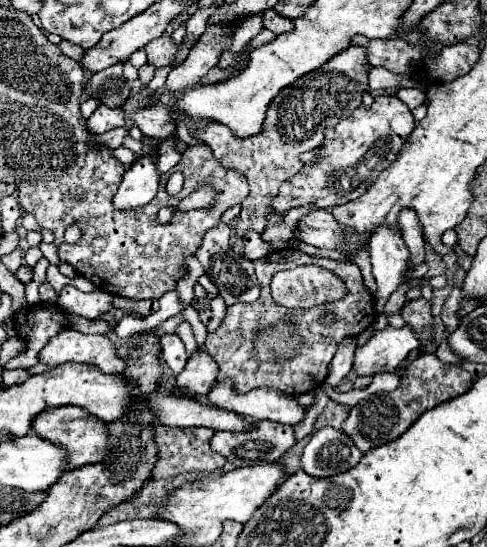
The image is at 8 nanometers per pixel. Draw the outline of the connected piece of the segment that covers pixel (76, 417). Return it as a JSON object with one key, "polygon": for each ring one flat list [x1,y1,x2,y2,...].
{"polygon":[[77,407,45,409,43,413,39,413,33,419,31,427,39,437,43,437,47,441,53,441,61,449,65,449,67,469,77,469,81,465,99,463,99,461,105,459,103,449,105,449,105,441,107,441,107,423,97,421,95,417,89,417,83,409,77,409]]}

